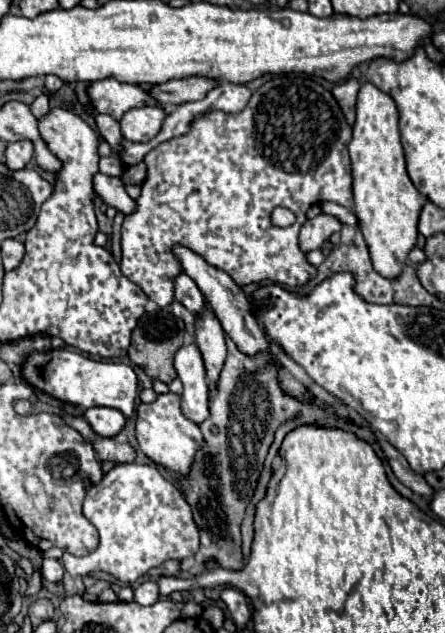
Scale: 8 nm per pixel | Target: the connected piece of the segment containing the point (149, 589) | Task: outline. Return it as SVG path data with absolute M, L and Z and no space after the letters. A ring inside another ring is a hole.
M145 580L135 588L135 602L137 604L155 604L159 600L159 588L153 580Z

